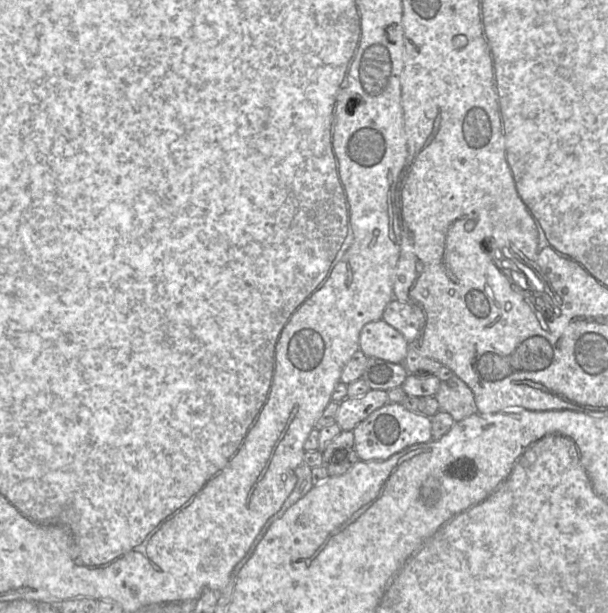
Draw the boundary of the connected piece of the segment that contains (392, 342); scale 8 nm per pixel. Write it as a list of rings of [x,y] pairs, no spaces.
[[[382,319],[365,324],[360,331],[359,350],[368,358],[403,363],[410,346],[399,331]]]

